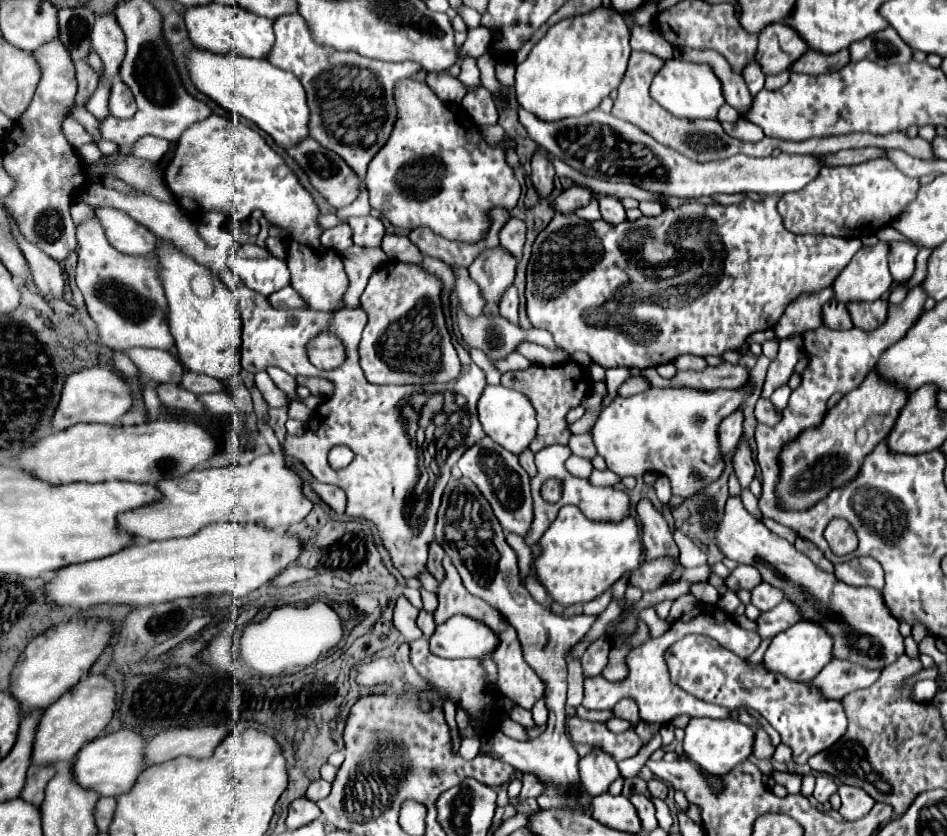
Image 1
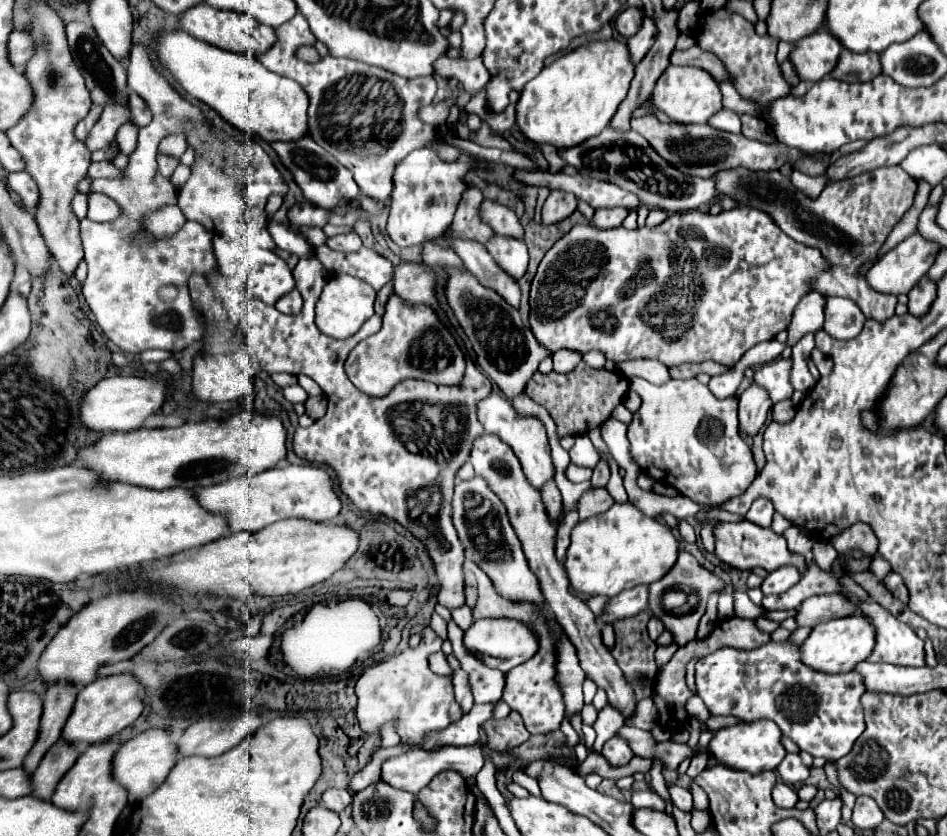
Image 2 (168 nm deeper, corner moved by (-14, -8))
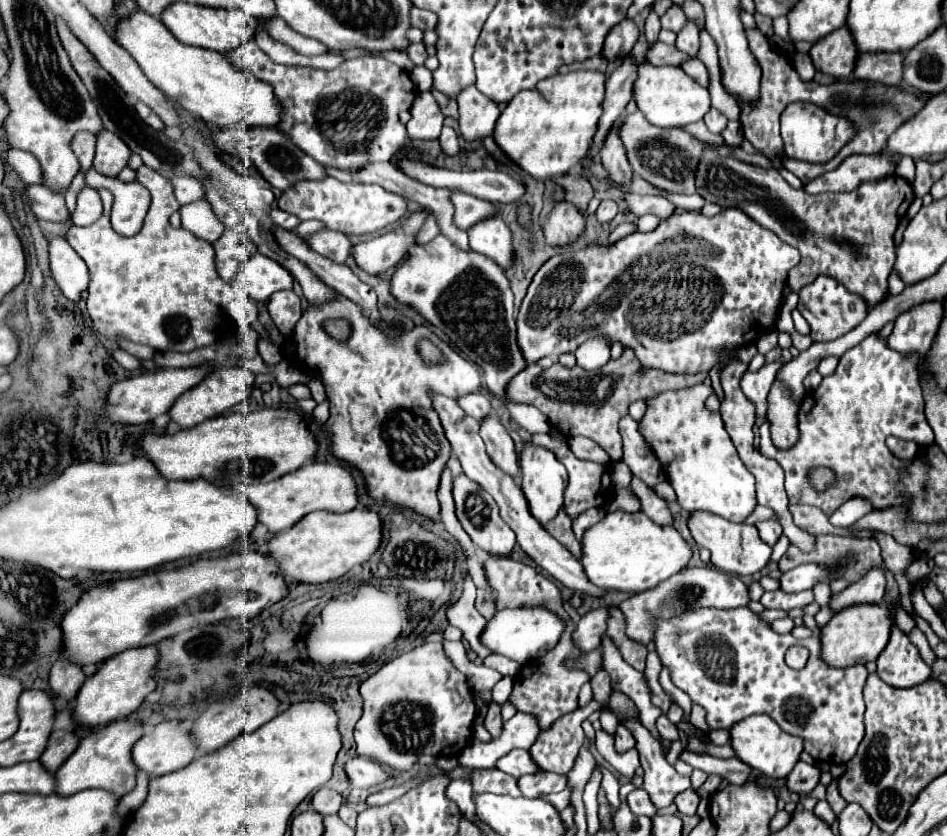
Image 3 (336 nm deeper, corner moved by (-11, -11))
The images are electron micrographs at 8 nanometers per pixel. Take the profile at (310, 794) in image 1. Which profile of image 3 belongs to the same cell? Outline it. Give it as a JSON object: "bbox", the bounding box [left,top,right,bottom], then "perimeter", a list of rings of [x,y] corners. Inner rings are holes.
{"bbox":[311,787,343,815],"perimeter":[[[321,787],[313,799],[311,799],[311,805],[315,811],[319,811],[321,815],[335,815],[339,811],[339,807],[343,805],[343,797],[333,791],[333,789],[327,789],[327,787]]]}

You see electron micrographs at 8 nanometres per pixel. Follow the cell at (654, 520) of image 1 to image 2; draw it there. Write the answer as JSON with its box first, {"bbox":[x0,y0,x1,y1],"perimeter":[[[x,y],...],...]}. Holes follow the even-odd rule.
{"bbox":[648,550,724,646],"perimeter":[[[684,550],[680,552],[674,568],[658,582],[648,586],[648,600],[650,600],[650,612],[656,616],[664,628],[672,634],[676,646],[684,646],[694,640],[696,628],[700,618],[706,612],[706,602],[714,592],[722,592],[724,582],[714,576],[710,570],[700,566],[692,554],[686,554]]]}

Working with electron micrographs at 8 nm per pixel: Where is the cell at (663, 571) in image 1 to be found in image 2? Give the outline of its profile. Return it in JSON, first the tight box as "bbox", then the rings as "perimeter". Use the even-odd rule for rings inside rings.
{"bbox":[598,586,648,624],"perimeter":[[[648,586],[630,588],[614,598],[608,598],[604,612],[598,620],[600,624],[614,624],[616,620],[634,616],[638,612],[648,612]]]}

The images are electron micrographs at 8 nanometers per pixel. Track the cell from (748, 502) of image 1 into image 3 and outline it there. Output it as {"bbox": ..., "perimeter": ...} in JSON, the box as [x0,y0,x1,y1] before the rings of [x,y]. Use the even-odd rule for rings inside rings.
{"bbox":[813,581,831,607],"perimeter":[[[821,581],[821,583],[817,583],[817,585],[813,587],[813,591],[815,591],[815,601],[817,601],[821,607],[825,607],[825,605],[829,603],[829,595],[831,595],[827,581]]]}

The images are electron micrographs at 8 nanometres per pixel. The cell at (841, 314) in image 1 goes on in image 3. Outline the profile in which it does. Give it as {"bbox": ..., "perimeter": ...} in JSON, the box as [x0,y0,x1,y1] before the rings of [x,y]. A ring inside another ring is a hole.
{"bbox":[797,275,867,341],"perimeter":[[[819,275],[813,283],[803,287],[803,291],[799,291],[797,309],[811,325],[813,341],[833,341],[845,333],[849,333],[851,329],[855,329],[867,317],[867,303],[863,303],[863,299],[859,299],[857,295],[847,293],[841,283],[837,283],[835,279],[831,279],[827,275]]]}

